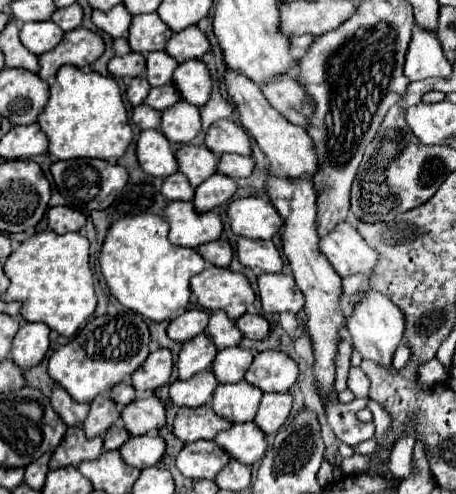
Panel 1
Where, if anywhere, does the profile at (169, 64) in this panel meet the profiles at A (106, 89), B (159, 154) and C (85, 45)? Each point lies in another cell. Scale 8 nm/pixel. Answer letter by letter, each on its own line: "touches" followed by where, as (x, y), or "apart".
A: apart
B: apart
C: apart

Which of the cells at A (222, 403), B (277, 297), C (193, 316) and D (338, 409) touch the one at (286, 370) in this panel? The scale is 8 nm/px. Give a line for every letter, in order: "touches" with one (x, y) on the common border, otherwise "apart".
A: touches (254, 385)
B: apart
C: apart
D: apart

